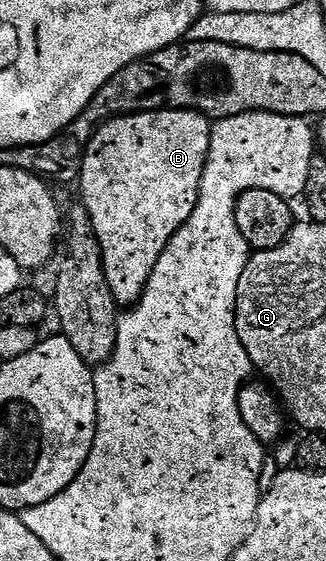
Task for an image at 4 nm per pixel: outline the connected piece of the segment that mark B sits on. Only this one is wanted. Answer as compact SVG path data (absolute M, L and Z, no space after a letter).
M156 109L152 113L130 113L127 117L112 118L111 121L99 125L97 131L94 132L93 139L86 145L81 156L82 167L76 185L77 188L82 188L80 203L88 211L90 222L96 231L96 239L100 243L100 251L104 259L106 282L119 306L132 307L142 297L142 292L146 289L146 284L152 275L152 271L156 271L156 263L160 259L164 247L168 247L174 232L190 218L192 211L196 207L198 188L202 182L204 167L208 159L208 151L210 150L211 128L211 118L206 117L203 113L196 112L195 109Z

